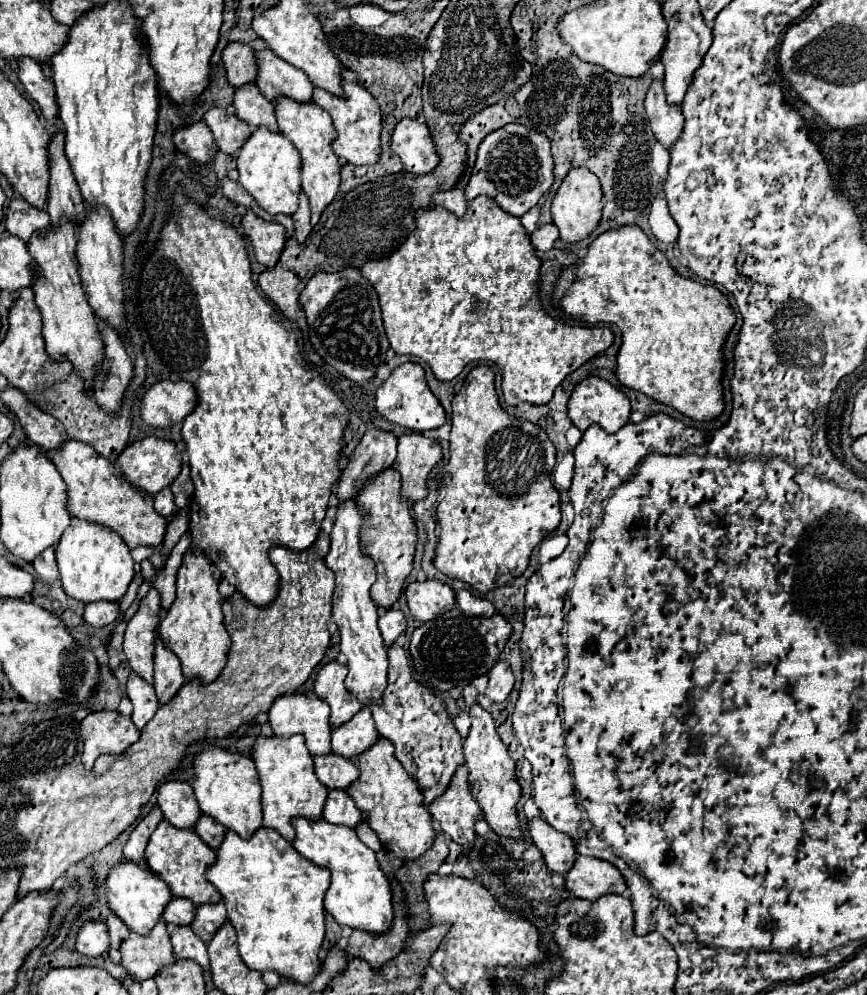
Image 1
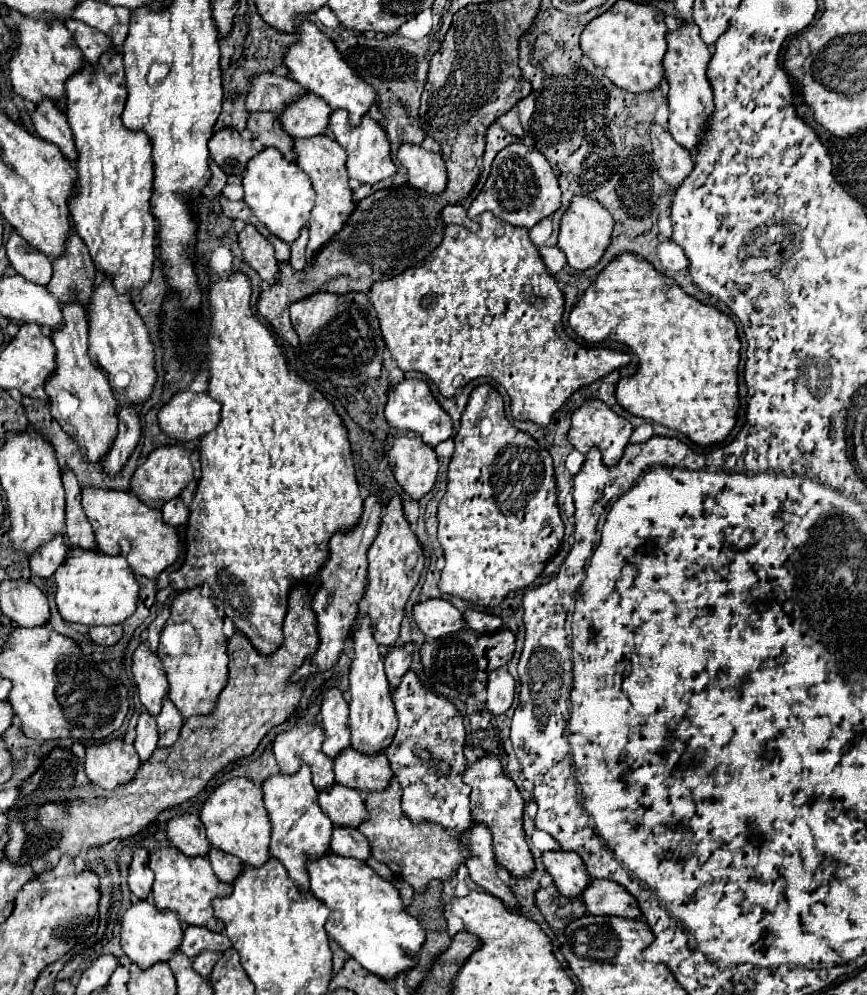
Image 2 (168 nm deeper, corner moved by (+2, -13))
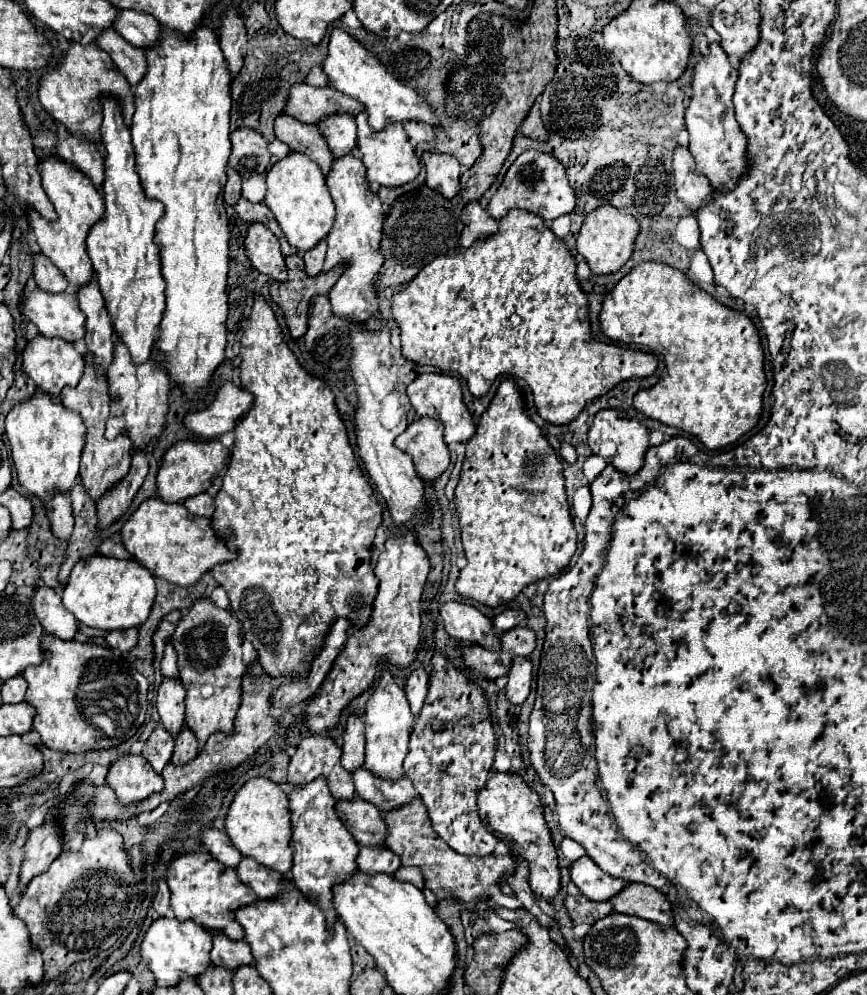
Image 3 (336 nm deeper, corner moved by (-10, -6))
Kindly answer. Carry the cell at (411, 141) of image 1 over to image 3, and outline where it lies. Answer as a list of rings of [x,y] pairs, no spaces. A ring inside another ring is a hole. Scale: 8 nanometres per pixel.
[[[424,152],[422,162],[426,166],[426,184],[446,198],[452,198],[460,190],[460,162],[450,154]]]

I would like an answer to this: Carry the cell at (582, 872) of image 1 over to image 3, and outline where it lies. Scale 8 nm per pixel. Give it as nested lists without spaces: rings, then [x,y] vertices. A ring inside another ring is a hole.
[[[630,882],[622,892],[610,898],[612,906],[620,914],[630,914],[630,916],[640,916],[658,924],[670,924],[672,922],[672,908],[668,898],[660,894],[656,888],[640,884],[640,882]]]

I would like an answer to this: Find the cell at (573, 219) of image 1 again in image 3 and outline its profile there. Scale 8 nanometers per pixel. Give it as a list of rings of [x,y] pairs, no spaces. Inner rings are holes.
[[[602,204],[586,216],[576,238],[576,250],[578,254],[584,256],[594,274],[610,274],[616,272],[630,258],[636,234],[638,234],[638,222],[630,214],[624,214],[616,206]]]

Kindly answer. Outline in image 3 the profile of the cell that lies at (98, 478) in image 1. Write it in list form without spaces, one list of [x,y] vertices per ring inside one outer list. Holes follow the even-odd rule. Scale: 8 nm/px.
[[[160,498],[144,500],[122,524],[120,536],[122,540],[118,536],[106,538],[100,544],[100,554],[114,558],[134,556],[140,564],[148,566],[148,570],[152,570],[154,576],[164,578],[182,588],[196,584],[200,576],[208,572],[212,566],[234,558],[234,554],[226,548],[226,544],[216,538],[214,528],[210,526],[210,518],[192,516],[182,504],[166,504]]]

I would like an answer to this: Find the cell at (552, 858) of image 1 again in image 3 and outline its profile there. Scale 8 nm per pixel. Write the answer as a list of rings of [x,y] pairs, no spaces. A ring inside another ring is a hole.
[[[582,856],[576,862],[572,862],[570,876],[572,876],[572,882],[580,888],[580,892],[588,900],[600,900],[600,902],[612,898],[628,884],[600,870],[600,866],[590,856]]]

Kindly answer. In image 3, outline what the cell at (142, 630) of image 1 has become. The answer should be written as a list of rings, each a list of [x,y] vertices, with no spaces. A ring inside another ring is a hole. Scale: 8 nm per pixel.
[[[166,676],[162,678],[162,684],[158,688],[156,708],[160,714],[160,722],[172,736],[184,724],[184,696],[186,696],[186,690],[180,678],[166,678]]]

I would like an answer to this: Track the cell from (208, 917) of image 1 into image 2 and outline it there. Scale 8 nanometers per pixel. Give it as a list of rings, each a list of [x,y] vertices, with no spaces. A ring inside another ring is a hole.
[[[204,951],[204,953],[200,953],[200,955],[194,959],[192,967],[196,969],[196,973],[200,973],[200,977],[210,979],[210,973],[212,973],[212,969],[214,969],[214,965],[216,965],[218,959],[220,959],[220,955],[216,955],[216,953],[212,953],[212,951]]]

